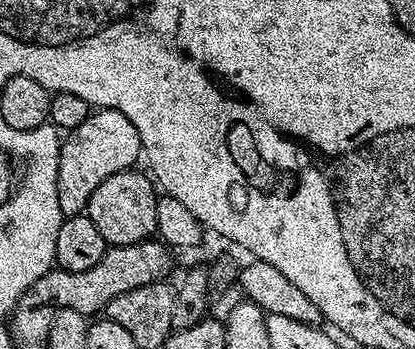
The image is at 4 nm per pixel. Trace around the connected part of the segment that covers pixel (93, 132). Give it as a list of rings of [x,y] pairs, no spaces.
[[[111,107],[91,110],[89,117],[62,139],[58,158],[58,196],[63,216],[83,214],[92,193],[96,193],[96,185],[112,177],[112,173],[131,170],[142,154],[140,133],[136,133],[136,125],[132,125],[124,113],[113,111]]]

